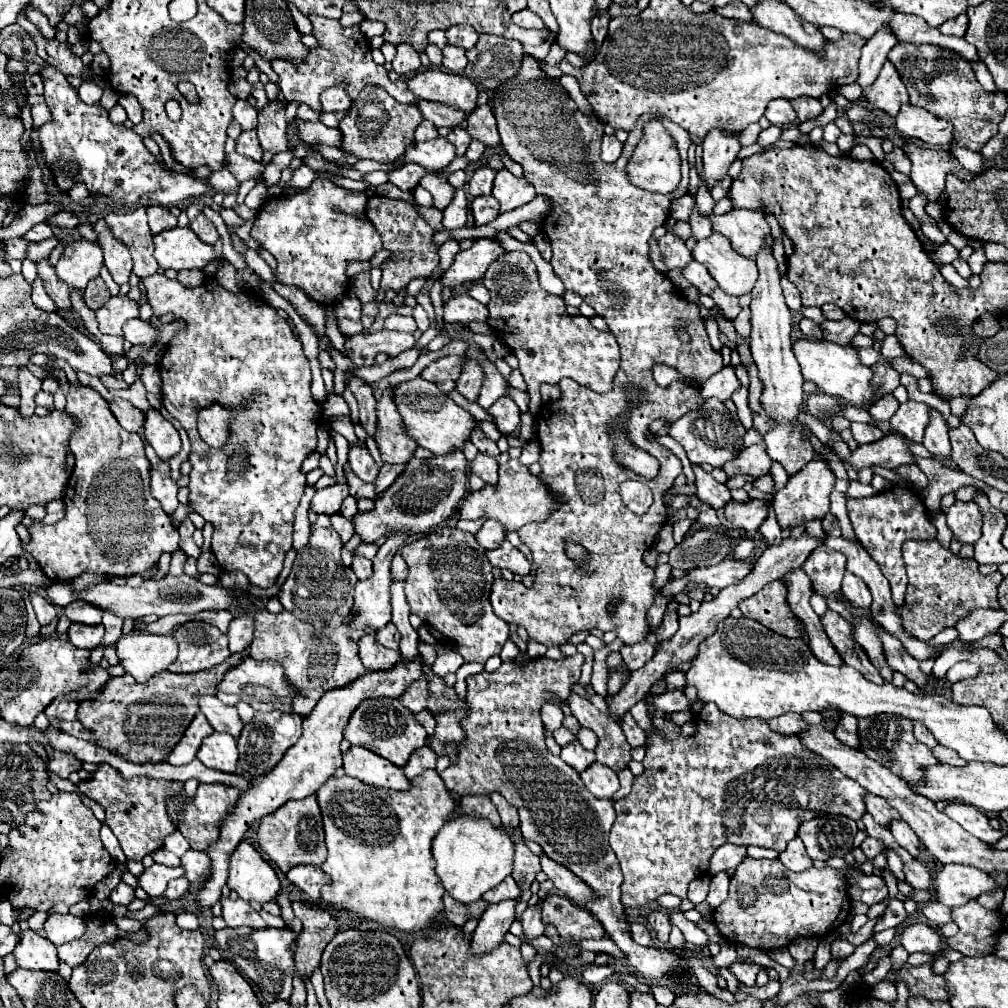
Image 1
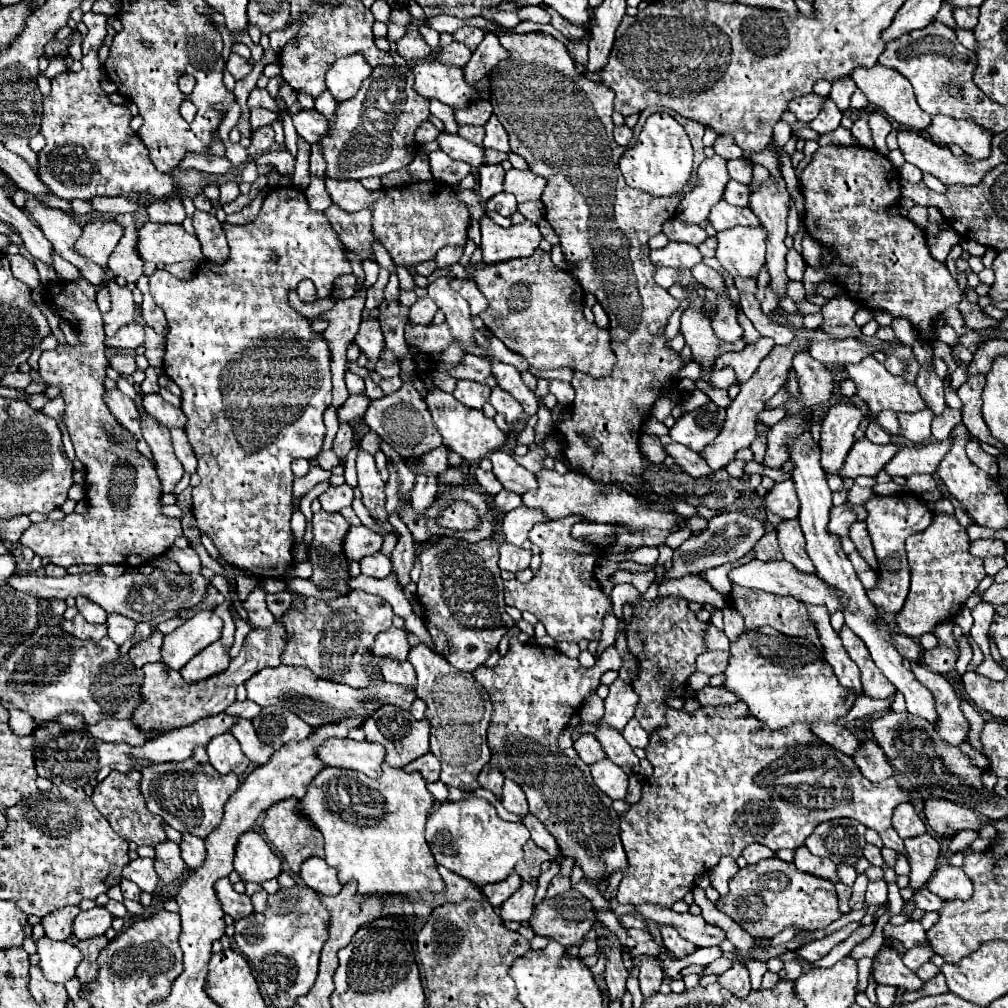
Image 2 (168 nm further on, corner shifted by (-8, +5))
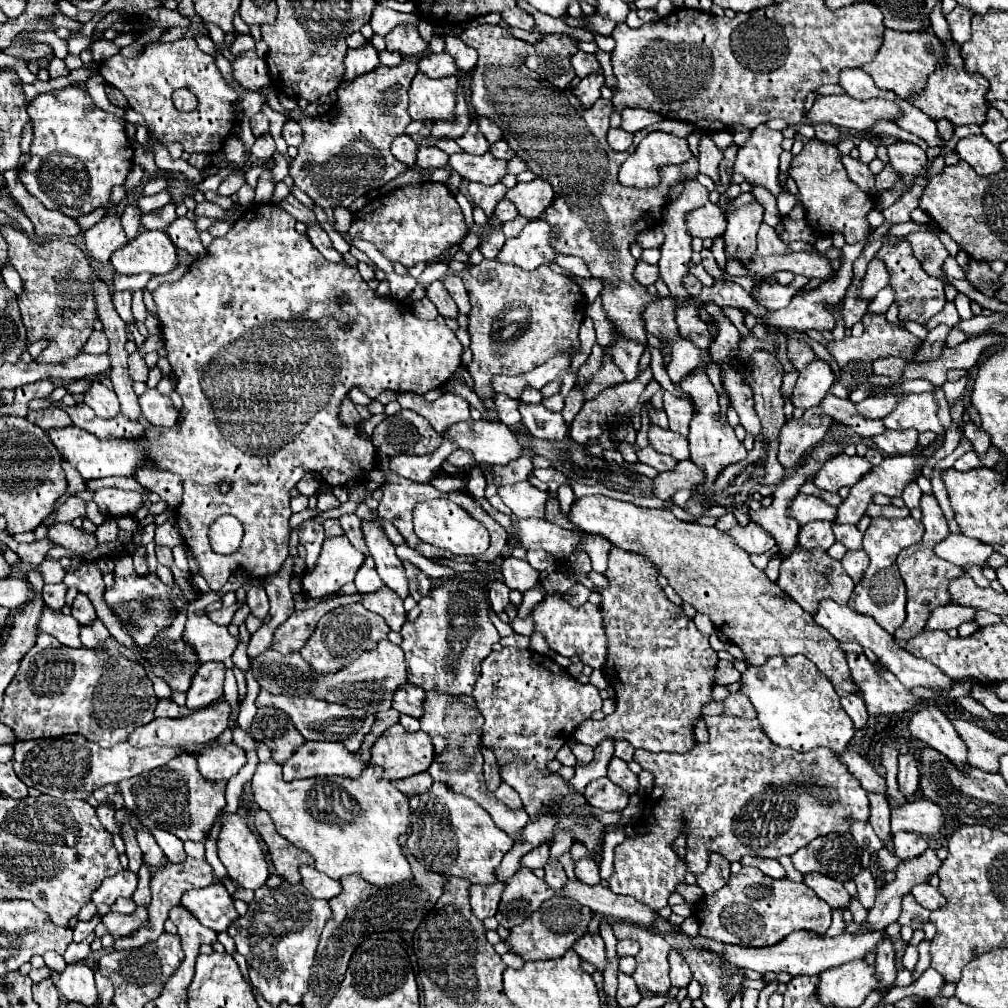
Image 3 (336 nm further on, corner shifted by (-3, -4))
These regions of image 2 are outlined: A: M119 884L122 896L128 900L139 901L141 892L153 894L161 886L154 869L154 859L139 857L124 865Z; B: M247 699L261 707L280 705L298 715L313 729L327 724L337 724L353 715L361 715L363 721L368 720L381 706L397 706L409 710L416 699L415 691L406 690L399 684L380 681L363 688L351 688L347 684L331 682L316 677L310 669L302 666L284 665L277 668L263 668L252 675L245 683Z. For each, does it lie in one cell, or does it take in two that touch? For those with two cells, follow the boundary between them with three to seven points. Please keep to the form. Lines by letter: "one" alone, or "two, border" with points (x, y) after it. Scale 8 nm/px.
A: two, border (121, 881), (129, 879), (143, 891)
B: one

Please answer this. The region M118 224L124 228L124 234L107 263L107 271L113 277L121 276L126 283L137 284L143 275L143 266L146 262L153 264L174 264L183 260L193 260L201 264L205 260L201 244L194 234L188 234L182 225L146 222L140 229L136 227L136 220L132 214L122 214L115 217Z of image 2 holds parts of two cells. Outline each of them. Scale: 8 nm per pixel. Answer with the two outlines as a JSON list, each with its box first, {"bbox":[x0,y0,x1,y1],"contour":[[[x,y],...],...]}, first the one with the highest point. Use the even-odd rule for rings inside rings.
[{"bbox":[106,214,144,284],"contour":[[[132,214],[118,215],[115,219],[124,228],[124,234],[112,252],[106,269],[113,277],[121,276],[126,283],[137,284],[143,275],[144,262],[136,252],[139,231],[136,220]]]},{"bbox":[136,222,205,264],"contour":[[[146,222],[138,231],[138,241],[136,241],[136,252],[144,263],[153,264],[174,264],[183,260],[193,260],[201,264],[205,260],[202,254],[201,244],[194,234],[188,234],[182,225]]]}]

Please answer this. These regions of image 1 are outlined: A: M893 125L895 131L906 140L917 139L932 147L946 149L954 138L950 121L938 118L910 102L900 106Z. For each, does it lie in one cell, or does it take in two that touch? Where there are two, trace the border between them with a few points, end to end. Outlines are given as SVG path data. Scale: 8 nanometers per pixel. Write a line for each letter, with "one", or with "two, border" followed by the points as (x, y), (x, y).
A: one

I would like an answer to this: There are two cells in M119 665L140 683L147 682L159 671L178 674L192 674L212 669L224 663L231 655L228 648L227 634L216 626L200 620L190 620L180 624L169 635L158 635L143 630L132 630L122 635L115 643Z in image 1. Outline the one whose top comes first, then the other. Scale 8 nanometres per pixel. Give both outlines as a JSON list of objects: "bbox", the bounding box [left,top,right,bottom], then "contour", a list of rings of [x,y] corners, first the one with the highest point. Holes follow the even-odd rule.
[{"bbox":[167,620,231,674],"contour":[[[190,620],[177,626],[171,635],[178,644],[178,656],[167,668],[171,673],[192,674],[212,669],[231,655],[227,634],[210,623]]]},{"bbox":[115,630,178,683],"contour":[[[132,630],[115,643],[119,665],[140,683],[165,671],[178,656],[178,644],[173,635],[158,635]]]}]

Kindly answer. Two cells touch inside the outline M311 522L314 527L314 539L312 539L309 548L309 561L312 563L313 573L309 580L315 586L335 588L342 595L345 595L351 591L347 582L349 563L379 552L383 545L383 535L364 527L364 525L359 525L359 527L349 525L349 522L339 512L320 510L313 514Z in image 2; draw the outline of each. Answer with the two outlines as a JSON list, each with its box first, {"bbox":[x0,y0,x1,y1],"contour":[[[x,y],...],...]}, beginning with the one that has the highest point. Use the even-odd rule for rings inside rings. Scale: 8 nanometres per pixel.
[{"bbox":[309,510,351,595],"contour":[[[325,510],[314,513],[311,522],[314,527],[314,539],[312,539],[312,544],[309,548],[309,561],[312,563],[313,573],[309,580],[315,586],[335,588],[342,595],[345,595],[351,591],[347,582],[349,563],[343,553],[343,541],[349,530],[349,522],[339,512],[326,512]]]},{"bbox":[343,525,383,562],"contour":[[[349,525],[349,530],[344,536],[343,553],[347,562],[356,562],[369,556],[376,554],[382,549],[383,535],[373,531],[364,525]]]}]

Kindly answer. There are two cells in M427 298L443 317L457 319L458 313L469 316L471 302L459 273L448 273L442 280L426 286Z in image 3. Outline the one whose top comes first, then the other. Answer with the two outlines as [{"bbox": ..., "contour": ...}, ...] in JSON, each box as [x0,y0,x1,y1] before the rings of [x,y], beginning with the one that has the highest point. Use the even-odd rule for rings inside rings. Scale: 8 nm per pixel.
[{"bbox":[442,274,472,316],"contour":[[[445,274],[444,277],[442,277],[442,283],[444,287],[447,288],[447,291],[449,291],[455,304],[457,304],[459,313],[469,316],[472,306],[460,274]]]},{"bbox":[426,280,459,319],"contour":[[[442,280],[433,281],[433,283],[426,286],[427,298],[430,303],[437,307],[437,312],[443,317],[457,319],[459,313],[457,304],[453,301],[449,291],[444,287]]]}]

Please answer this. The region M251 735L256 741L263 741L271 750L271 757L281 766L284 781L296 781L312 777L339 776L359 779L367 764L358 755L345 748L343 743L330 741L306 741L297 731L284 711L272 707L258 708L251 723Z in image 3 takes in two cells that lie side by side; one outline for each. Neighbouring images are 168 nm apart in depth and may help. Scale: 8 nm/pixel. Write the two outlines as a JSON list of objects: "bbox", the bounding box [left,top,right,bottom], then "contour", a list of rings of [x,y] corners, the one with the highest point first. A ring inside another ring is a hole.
[{"bbox":[251,707,306,767],"contour":[[[272,707],[257,709],[251,723],[251,735],[269,747],[271,757],[281,767],[306,743],[284,711]]]},{"bbox":[281,741,367,781],"contour":[[[306,741],[281,767],[284,781],[339,776],[359,779],[367,764],[343,743]]]}]

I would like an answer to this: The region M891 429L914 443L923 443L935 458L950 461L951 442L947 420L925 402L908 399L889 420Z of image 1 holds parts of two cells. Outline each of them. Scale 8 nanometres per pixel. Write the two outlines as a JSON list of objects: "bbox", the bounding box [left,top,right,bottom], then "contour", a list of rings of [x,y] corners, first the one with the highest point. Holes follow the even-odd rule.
[{"bbox":[889,399,932,443],"contour":[[[908,399],[889,420],[891,429],[914,443],[923,443],[926,427],[932,414],[931,405]]]},{"bbox":[923,410,952,461],"contour":[[[932,410],[929,425],[923,436],[923,445],[935,458],[950,461],[952,456],[951,442],[949,439],[947,420],[937,410]]]}]

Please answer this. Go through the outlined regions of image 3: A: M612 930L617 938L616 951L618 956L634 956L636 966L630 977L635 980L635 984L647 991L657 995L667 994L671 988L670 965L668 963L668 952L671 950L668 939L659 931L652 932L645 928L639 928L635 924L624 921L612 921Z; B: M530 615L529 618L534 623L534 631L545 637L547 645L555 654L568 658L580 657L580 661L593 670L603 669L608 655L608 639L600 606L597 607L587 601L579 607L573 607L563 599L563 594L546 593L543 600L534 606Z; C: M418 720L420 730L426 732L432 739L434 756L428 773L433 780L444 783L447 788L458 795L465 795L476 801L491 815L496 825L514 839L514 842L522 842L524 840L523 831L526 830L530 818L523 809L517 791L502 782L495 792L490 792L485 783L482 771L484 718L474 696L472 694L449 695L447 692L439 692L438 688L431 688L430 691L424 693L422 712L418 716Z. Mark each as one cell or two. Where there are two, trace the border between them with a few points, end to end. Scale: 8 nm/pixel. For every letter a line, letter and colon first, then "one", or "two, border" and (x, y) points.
A: two, border (618, 940), (624, 938), (633, 939), (639, 946), (634, 956)
B: one
C: two, border (493, 792), (492, 794), (498, 800), (501, 800), (510, 808), (522, 808)

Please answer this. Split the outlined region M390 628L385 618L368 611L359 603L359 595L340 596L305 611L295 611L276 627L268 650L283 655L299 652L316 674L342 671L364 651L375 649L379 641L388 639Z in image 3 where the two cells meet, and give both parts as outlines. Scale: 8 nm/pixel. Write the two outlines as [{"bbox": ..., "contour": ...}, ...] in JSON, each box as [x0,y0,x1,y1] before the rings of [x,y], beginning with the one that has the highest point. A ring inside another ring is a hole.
[{"bbox":[268,595,359,655],"contour":[[[359,595],[340,596],[305,611],[295,611],[289,618],[276,627],[268,650],[274,650],[283,655],[299,652],[307,642],[319,619],[328,611],[341,605],[359,602]]]},{"bbox":[299,603,389,674],"contour":[[[361,603],[341,605],[319,619],[309,639],[299,650],[299,654],[316,674],[336,673],[351,665],[364,651],[375,649],[379,641],[388,639],[389,631],[385,618],[368,611]]]}]

